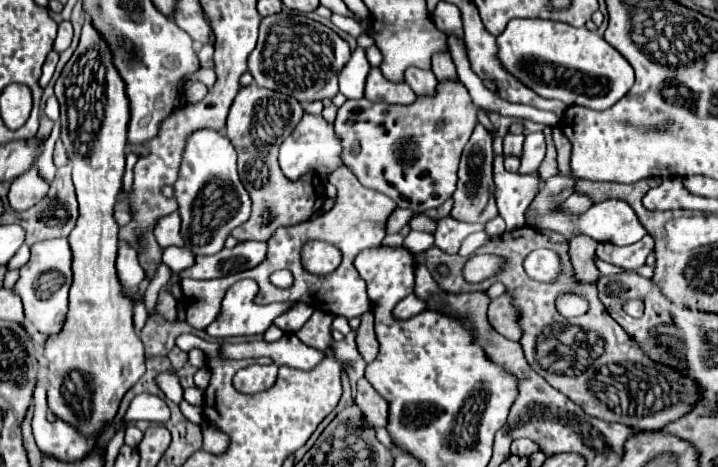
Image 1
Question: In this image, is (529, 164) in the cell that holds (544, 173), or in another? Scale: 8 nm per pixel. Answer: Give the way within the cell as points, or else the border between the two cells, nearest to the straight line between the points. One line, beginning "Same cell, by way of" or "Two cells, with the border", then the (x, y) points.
Two cells, with the border (537, 174), (537, 170), (541, 165), (546, 154), (546, 140), (543, 132)

